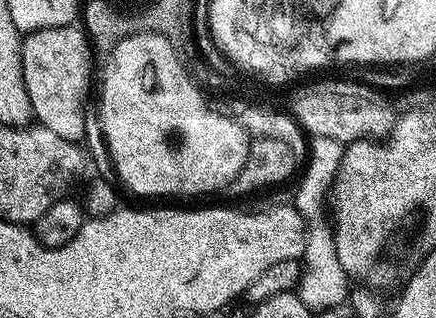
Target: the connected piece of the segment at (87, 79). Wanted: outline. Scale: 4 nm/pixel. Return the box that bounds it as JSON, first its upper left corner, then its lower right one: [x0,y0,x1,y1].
[21,24,95,141]

